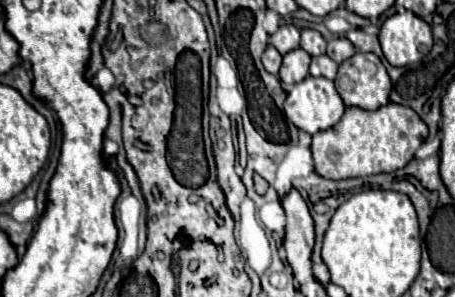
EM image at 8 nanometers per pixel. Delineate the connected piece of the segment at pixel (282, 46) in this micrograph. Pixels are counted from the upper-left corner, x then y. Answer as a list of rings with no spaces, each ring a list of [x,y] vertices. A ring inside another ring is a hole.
[[[281,25],[277,33],[271,35],[271,45],[281,53],[289,53],[299,47],[299,29],[295,25]]]

